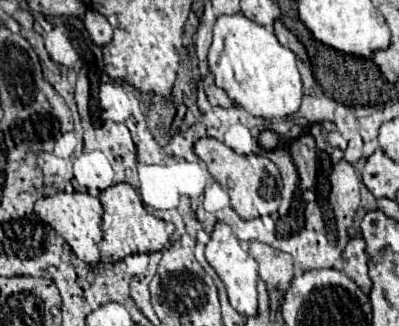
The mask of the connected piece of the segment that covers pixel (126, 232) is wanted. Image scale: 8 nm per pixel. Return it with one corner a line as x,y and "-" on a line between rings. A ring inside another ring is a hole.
117,183
117,185
103,189
99,199
105,209
103,223
101,223
103,239
99,241
99,251
105,257
109,257
111,261
121,261
125,255
133,255
133,253
161,251
169,243
169,235
175,231
173,223
167,223
167,221
151,215
143,207
141,197
129,183

